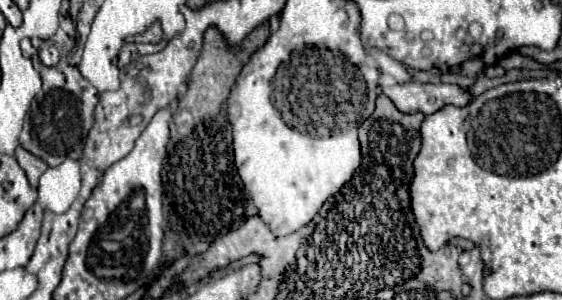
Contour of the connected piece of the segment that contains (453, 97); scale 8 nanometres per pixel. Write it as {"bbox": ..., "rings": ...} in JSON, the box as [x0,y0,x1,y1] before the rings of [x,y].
{"bbox":[382,82,470,116],"rings":[[[404,82],[404,84],[394,84],[390,88],[382,88],[382,92],[404,114],[422,112],[424,116],[430,116],[448,104],[462,108],[470,102],[468,94],[464,94],[464,90],[460,90],[460,86],[454,84]]]}

